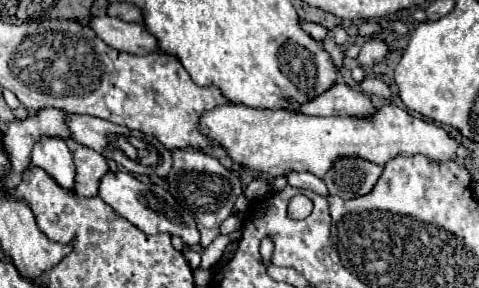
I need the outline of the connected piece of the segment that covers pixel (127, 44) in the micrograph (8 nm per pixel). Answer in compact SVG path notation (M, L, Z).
M90 17L88 27L110 47L126 51L126 53L136 53L136 55L146 55L160 51L156 45L156 39L140 25L140 23L126 23L116 17Z

